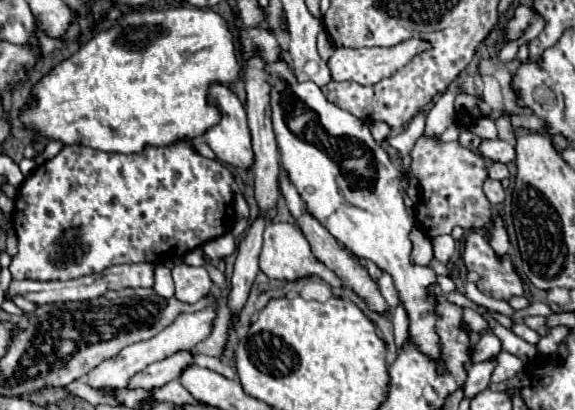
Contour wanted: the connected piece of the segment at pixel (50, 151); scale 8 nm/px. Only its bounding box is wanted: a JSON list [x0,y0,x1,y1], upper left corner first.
[34,140,64,164]

